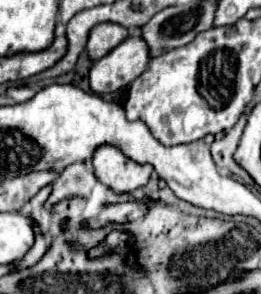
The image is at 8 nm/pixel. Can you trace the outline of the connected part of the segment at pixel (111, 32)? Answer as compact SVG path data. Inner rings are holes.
M98 23L92 27L86 43L88 57L92 61L104 57L108 51L112 51L124 37L128 37L128 31L118 23Z

